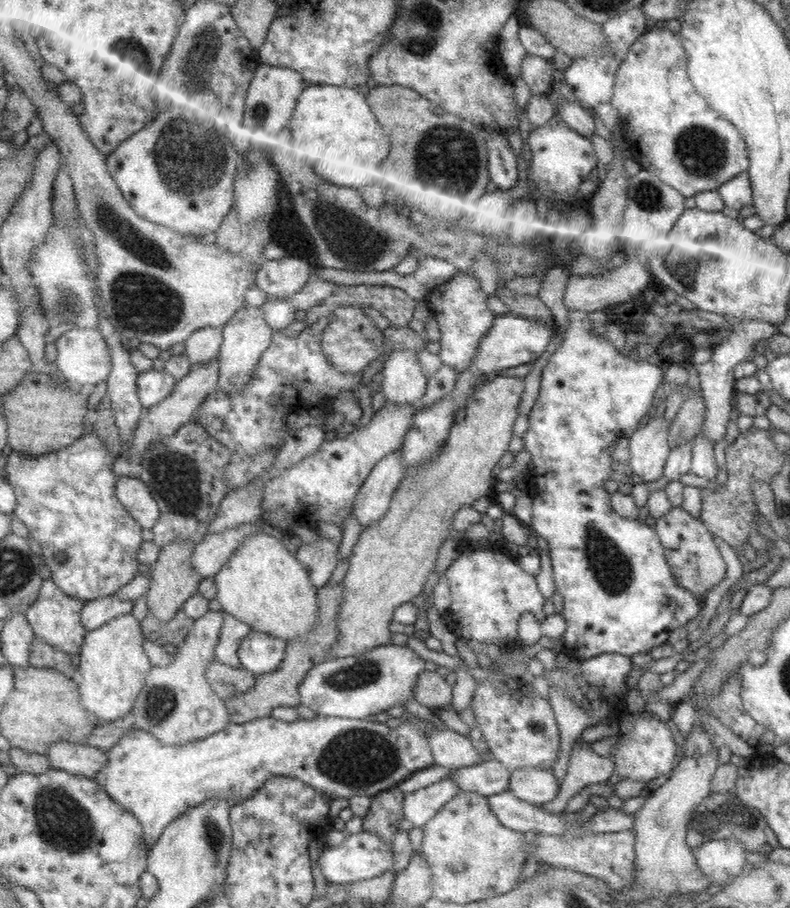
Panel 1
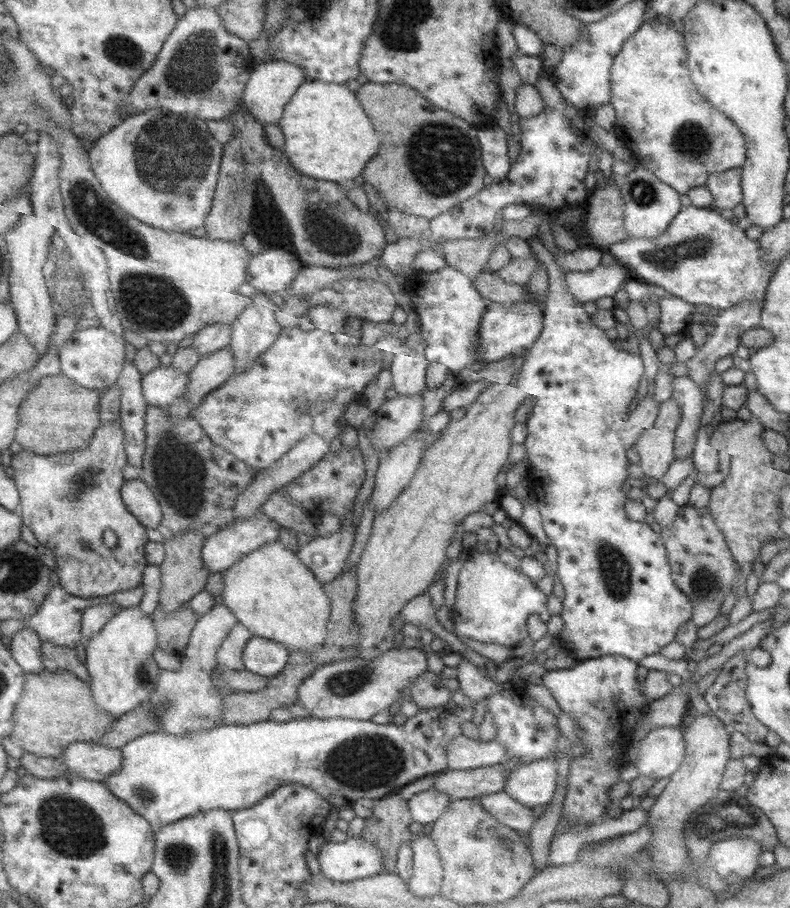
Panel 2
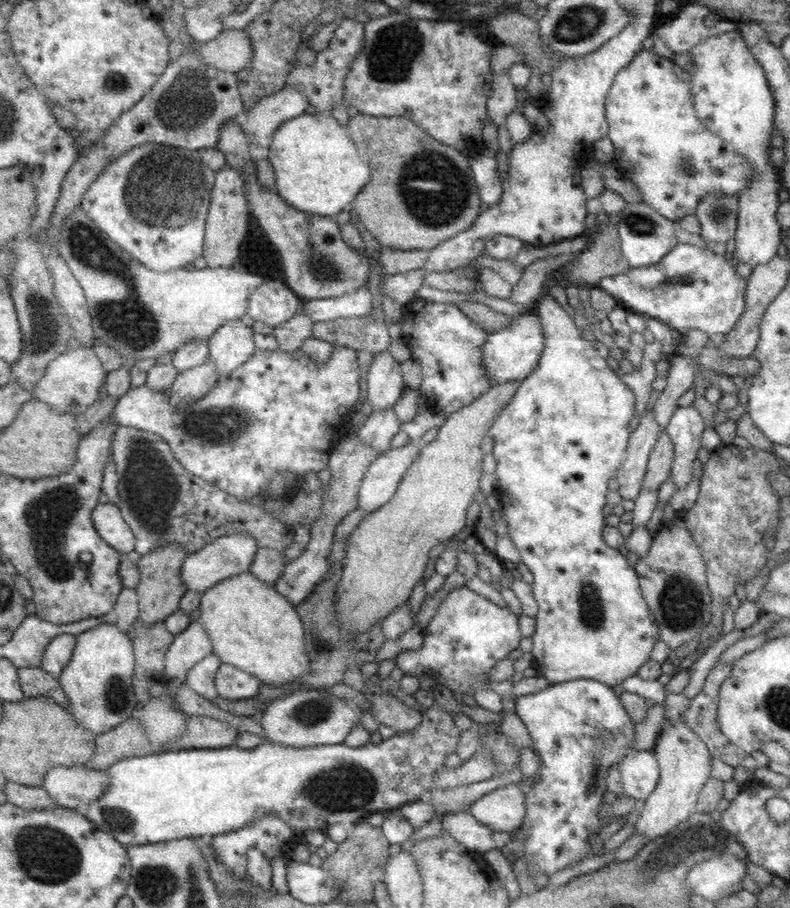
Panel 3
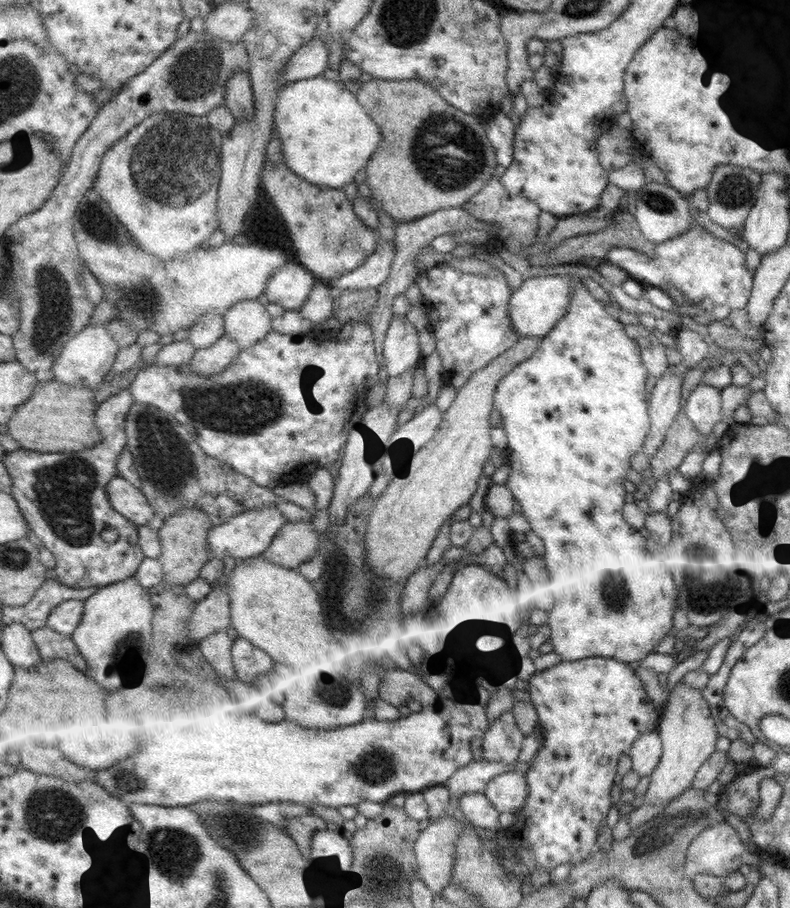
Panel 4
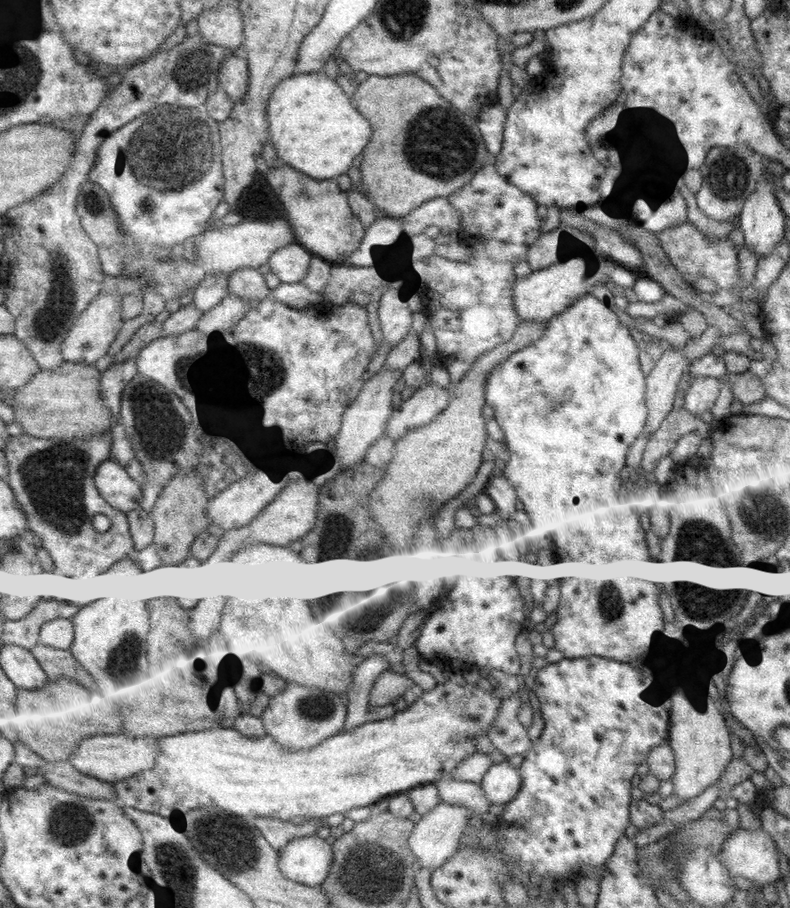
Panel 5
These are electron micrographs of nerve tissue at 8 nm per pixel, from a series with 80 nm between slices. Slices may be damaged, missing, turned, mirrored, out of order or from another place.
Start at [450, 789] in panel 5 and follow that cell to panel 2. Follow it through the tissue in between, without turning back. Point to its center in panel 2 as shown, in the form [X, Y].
[499, 806]

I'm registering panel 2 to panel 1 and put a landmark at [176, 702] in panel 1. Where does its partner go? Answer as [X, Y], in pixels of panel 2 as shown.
[182, 704]

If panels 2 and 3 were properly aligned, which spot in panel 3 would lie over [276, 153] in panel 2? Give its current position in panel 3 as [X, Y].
[271, 186]

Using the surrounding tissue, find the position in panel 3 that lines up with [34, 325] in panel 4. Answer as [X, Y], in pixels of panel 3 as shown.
[26, 343]

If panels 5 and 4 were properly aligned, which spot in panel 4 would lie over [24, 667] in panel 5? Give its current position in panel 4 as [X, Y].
[25, 651]

